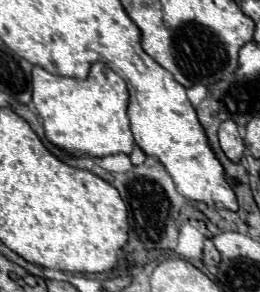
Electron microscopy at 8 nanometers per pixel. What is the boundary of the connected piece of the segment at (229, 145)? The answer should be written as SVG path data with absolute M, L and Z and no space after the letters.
M232 120L222 122L220 130L218 130L218 138L220 138L220 146L222 146L224 154L232 162L240 162L240 158L244 154L244 140L240 136L240 130L238 130L236 122L232 122Z

